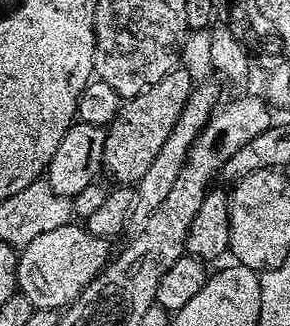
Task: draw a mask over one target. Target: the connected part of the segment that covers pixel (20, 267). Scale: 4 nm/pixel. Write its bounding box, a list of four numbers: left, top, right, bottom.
[17,222,109,308]

